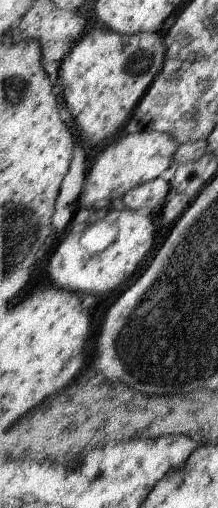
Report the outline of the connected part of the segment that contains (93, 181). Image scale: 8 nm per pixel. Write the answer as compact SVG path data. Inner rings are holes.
M144 131L123 134L112 141L87 176L86 187L81 197L80 207L91 208L102 199L115 200L124 198L127 193L139 185L158 179L164 171L174 165L181 143L173 135L161 134L160 131Z

